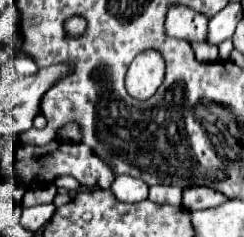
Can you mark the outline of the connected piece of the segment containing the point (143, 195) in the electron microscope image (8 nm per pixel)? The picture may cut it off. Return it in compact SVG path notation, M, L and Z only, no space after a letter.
M124 175L118 177L118 181L112 185L112 191L119 201L136 203L148 198L149 186L136 177Z

